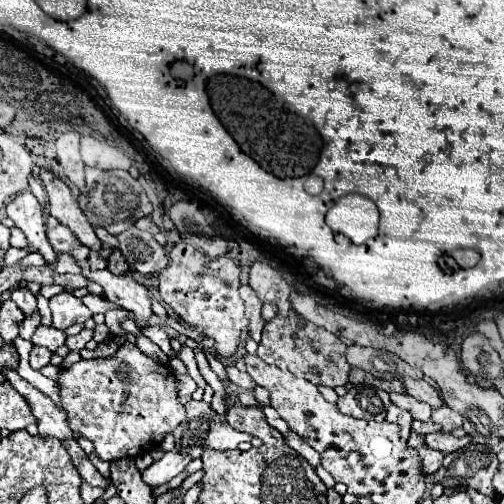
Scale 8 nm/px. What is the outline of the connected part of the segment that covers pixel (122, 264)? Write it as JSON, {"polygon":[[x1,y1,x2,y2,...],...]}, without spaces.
{"polygon":[[113,250,113,254,109,256,109,264,107,264,109,270,113,270,115,274,119,274,119,268,129,268,129,264,125,262,125,258,121,256,119,250]]}

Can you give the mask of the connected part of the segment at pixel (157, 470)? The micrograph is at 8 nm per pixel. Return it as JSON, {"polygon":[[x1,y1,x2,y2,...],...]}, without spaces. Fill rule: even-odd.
{"polygon":[[174,450,165,452,160,460,153,462,149,468,143,470,143,480,151,488,155,488,159,484,169,482,177,474,181,474,189,462,191,462,189,456,181,456,181,454,177,454]]}

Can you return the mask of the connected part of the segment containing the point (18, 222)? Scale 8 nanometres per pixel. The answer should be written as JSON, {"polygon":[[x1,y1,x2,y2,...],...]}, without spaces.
{"polygon":[[23,192,23,194,17,194,5,208,5,214,15,222,15,226,25,234,27,242,29,242,29,248,35,248,43,258,45,258,45,264,57,264,57,252,51,248,51,244,47,242,45,238,45,216,43,216,43,208,39,206,37,198,31,194,31,192]]}

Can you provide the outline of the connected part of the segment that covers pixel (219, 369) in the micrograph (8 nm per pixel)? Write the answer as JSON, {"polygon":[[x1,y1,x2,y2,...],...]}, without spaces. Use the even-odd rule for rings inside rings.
{"polygon":[[203,350,205,352,205,356,207,356,207,360,209,360,209,364,211,364,211,370,223,380,223,382,227,382,227,370,225,370,225,366,223,366,223,362,221,360,217,360,213,354,209,354,207,350]]}

